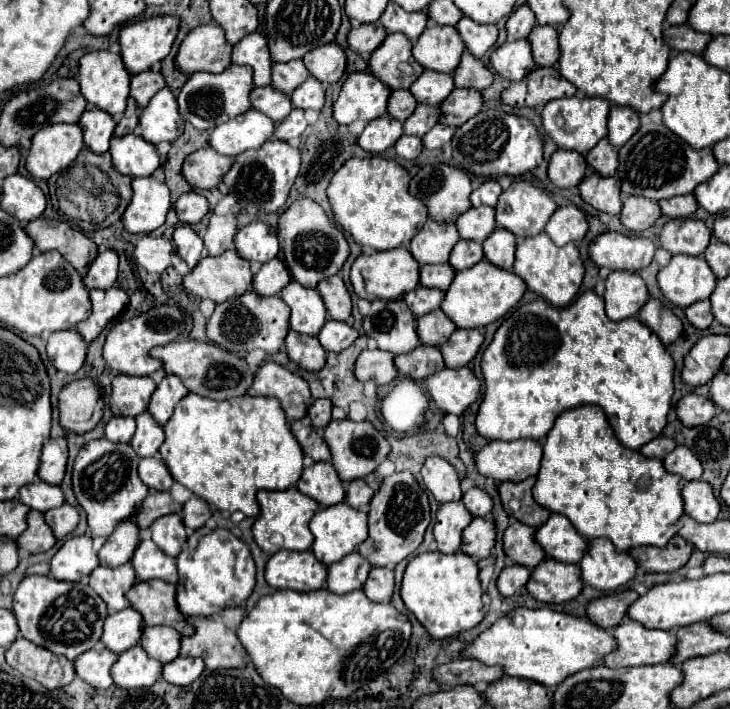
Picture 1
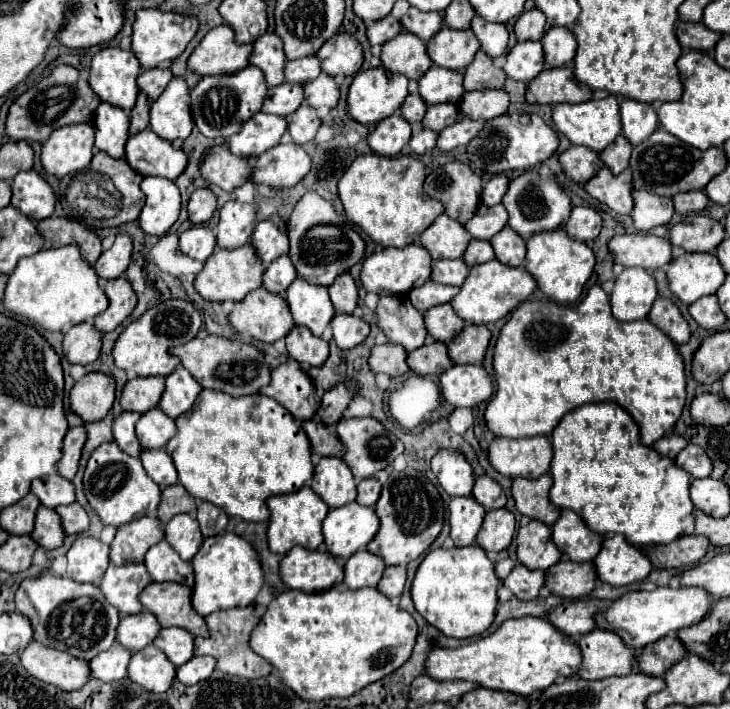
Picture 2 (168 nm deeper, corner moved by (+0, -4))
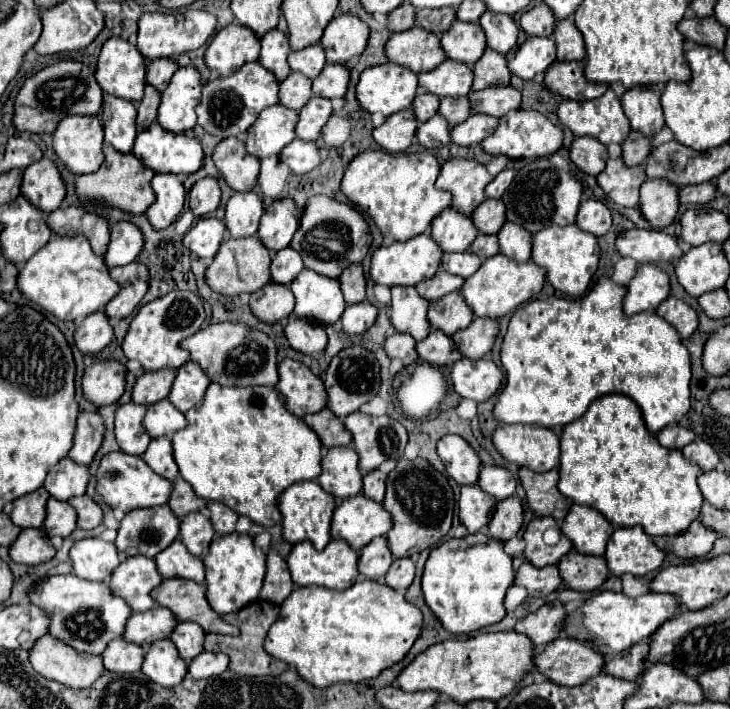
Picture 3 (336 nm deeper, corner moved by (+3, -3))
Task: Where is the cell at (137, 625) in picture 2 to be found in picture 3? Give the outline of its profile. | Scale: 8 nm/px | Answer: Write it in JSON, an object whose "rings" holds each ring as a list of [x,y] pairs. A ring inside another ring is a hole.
{"rings":[[[155,604],[151,610],[135,612],[129,618],[125,638],[129,642],[135,642],[135,644],[141,644],[143,648],[147,648],[155,640],[169,638],[171,632],[175,630],[175,626],[177,626],[175,614],[169,612],[169,608]]]}

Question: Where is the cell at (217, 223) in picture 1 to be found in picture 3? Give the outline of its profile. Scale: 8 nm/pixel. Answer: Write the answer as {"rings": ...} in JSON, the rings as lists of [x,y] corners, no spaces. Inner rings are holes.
{"rings":[[[235,192],[225,208],[225,226],[231,238],[253,236],[259,228],[263,202],[255,192]]]}

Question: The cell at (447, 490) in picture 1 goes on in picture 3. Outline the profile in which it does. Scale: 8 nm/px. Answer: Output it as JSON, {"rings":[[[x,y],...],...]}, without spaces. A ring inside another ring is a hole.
{"rings":[[[447,434],[437,444],[437,454],[441,456],[447,474],[461,486],[465,484],[477,484],[479,478],[479,454],[471,448],[471,444],[457,436]]]}

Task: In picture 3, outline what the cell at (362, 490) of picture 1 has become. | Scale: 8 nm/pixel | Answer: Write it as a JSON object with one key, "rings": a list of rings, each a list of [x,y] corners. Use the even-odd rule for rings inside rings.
{"rings":[[[371,470],[365,474],[363,478],[363,494],[371,500],[377,500],[377,502],[383,502],[383,496],[385,496],[385,474],[381,470]]]}

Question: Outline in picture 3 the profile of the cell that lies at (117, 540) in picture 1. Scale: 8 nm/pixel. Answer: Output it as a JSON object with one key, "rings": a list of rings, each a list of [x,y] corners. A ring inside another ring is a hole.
{"rings":[[[161,504],[161,506],[153,506],[153,508],[137,508],[137,510],[127,512],[127,516],[123,518],[115,546],[125,556],[143,554],[143,556],[155,558],[179,536],[179,526],[181,526],[181,520],[171,512],[169,504]]]}

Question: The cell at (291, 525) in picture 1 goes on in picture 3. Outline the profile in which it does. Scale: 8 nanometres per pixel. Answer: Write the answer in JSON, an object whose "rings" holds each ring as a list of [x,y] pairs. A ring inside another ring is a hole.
{"rings":[[[315,480],[313,482],[297,482],[289,486],[279,498],[279,510],[283,514],[283,538],[291,544],[309,540],[317,550],[323,550],[331,540],[331,516],[335,510],[335,498],[325,492]]]}

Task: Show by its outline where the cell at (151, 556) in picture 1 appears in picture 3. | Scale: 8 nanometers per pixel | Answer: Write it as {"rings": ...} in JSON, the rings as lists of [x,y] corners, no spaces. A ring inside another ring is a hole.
{"rings":[[[179,538],[169,548],[159,552],[155,556],[155,562],[157,562],[157,570],[161,572],[161,576],[163,572],[169,572],[167,578],[189,578],[195,582],[205,580],[203,560],[193,556]]]}

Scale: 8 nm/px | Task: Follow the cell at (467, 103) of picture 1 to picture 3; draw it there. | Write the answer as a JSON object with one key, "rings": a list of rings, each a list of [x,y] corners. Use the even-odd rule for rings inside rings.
{"rings":[[[491,86],[481,92],[469,92],[473,112],[489,114],[489,116],[505,116],[509,110],[519,108],[521,92],[513,86]]]}

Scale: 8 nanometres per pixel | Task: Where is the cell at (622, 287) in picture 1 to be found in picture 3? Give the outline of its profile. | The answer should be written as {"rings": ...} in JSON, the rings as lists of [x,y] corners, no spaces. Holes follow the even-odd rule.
{"rings":[[[641,264],[637,276],[627,284],[627,296],[623,300],[625,314],[639,314],[639,312],[655,312],[657,306],[669,296],[669,276],[655,264]]]}

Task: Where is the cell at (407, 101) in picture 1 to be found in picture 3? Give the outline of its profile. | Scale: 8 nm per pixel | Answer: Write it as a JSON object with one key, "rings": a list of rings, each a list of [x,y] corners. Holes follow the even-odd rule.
{"rings":[[[419,92],[417,94],[417,100],[413,102],[413,110],[415,110],[415,116],[419,122],[427,122],[431,116],[437,114],[437,96],[429,94],[429,92]]]}

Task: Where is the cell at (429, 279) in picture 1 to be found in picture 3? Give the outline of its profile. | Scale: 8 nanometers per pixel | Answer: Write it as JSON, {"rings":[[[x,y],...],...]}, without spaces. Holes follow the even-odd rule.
{"rings":[[[455,252],[455,254],[443,254],[443,262],[441,268],[449,270],[449,274],[457,274],[461,278],[469,278],[471,274],[475,274],[481,266],[481,258],[477,258],[473,252]]]}

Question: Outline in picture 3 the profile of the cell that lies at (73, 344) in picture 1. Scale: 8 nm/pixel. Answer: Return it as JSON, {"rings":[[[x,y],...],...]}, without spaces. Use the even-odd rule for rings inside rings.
{"rings":[[[93,312],[77,324],[75,344],[83,354],[101,352],[113,338],[113,326],[105,312]]]}

